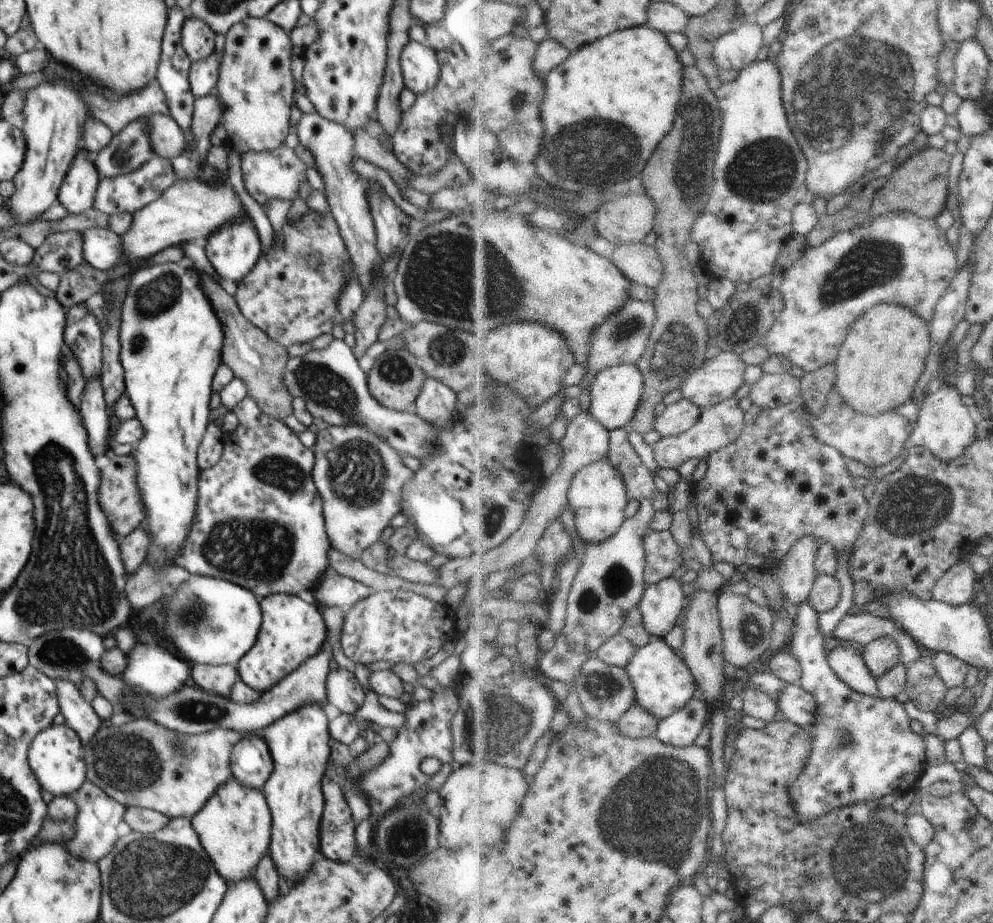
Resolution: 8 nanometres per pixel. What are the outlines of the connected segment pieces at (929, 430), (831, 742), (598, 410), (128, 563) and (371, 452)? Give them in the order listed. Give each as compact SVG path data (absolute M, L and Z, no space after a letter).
M948 383L935 386L926 396L919 408L919 416L915 423L913 435L908 446L929 448L934 456L942 462L951 462L964 455L972 446L976 437L976 421L972 410L962 402L962 395L954 385Z
M810 602L800 606L798 619L798 632L790 645L790 650L802 662L803 687L811 692L818 700L818 722L813 726L814 754L810 756L810 764L800 780L794 784L794 804L798 804L798 812L810 822L820 820L822 816L829 815L836 808L846 808L862 802L880 800L890 794L908 794L920 787L918 778L926 768L924 756L924 738L912 730L912 719L908 716L904 704L897 699L885 699L878 696L862 694L846 684L841 676L830 664L826 651L828 637L820 631L820 613Z
M636 363L619 364L602 370L589 392L588 410L610 432L630 427L645 395L645 372Z
M146 524L138 526L136 530L132 530L128 536L120 539L120 556L124 562L126 575L134 574L134 570L140 568L140 564L144 562L148 554L150 546L150 534L146 530Z
M346 424L332 426L318 431L316 443L312 447L315 463L312 480L322 499L326 534L331 547L350 560L359 560L362 552L380 540L383 531L390 526L394 516L402 513L402 488L414 476L410 468L402 462L402 455L396 452L384 438L366 430L366 424Z

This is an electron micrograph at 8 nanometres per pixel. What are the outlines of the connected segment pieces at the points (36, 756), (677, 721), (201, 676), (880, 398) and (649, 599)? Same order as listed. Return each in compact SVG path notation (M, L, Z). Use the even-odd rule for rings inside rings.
M65 723L53 724L38 732L29 746L28 762L42 789L55 797L73 795L87 780L83 744L78 734Z
M694 697L680 712L660 723L656 736L677 747L689 747L698 743L704 727L708 726L712 710L706 701Z
M193 664L191 669L192 678L198 687L224 698L229 698L232 686L239 679L237 666L234 665Z
M880 304L872 308L849 332L837 360L838 390L858 412L882 416L894 412L912 398L925 374L924 360L930 348L928 324L910 306Z
M670 577L646 589L641 607L644 624L655 639L664 639L676 626L680 614L688 608L681 579Z

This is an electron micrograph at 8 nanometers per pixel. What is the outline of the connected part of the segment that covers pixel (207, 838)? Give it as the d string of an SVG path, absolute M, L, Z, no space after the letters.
M234 778L210 796L191 823L214 868L228 884L253 878L260 858L269 855L272 816L266 797L260 789L246 788Z

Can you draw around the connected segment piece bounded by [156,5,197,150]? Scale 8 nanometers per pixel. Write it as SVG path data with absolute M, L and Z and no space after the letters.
M174 5L169 9L168 22L166 23L166 30L162 39L160 64L158 64L158 72L156 72L156 81L160 84L160 88L166 92L166 102L168 102L168 108L170 108L170 116L182 128L182 134L184 134L184 140L186 140L184 148L190 150L190 146L197 140L197 132L191 126L195 101L189 82L189 70L190 66L192 66L192 61L186 54L182 46L182 40L180 40L180 32L182 32L182 26L186 22L186 17L187 11L180 6Z

